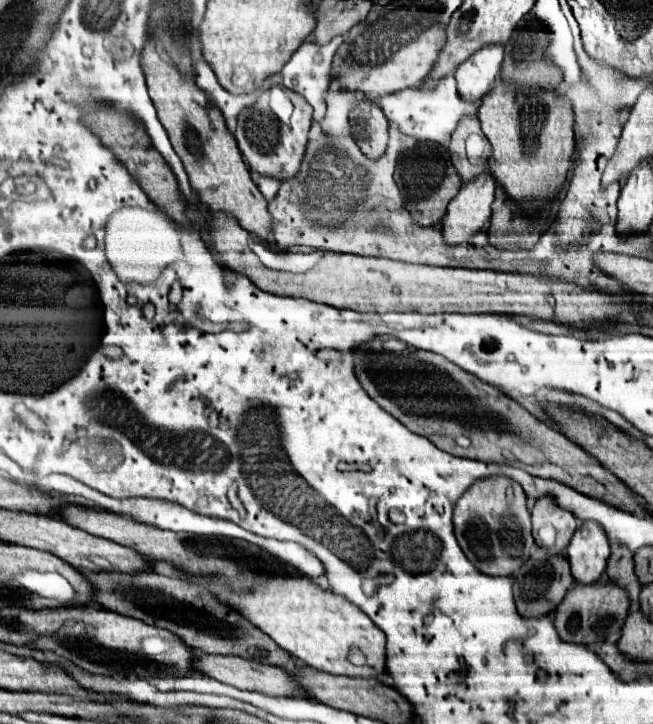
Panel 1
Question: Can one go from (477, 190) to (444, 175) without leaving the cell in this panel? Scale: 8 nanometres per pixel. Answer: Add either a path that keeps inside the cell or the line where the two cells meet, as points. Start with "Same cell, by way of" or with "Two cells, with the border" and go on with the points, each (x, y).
Two cells, with the border (440, 225), (441, 220), (445, 217), (450, 201), (460, 192), (463, 184)

